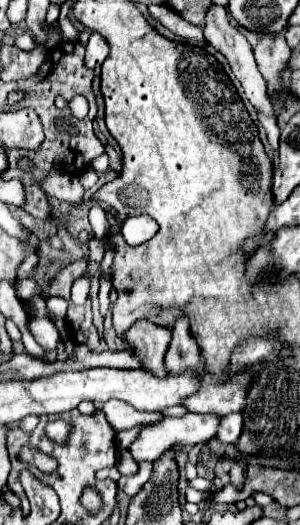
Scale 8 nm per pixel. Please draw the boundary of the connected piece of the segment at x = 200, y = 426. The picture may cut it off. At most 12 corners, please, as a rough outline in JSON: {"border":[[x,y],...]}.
{"border":[[186,414],[148,424],[130,446],[136,462],[154,462],[172,446],[204,444],[216,414]]}

